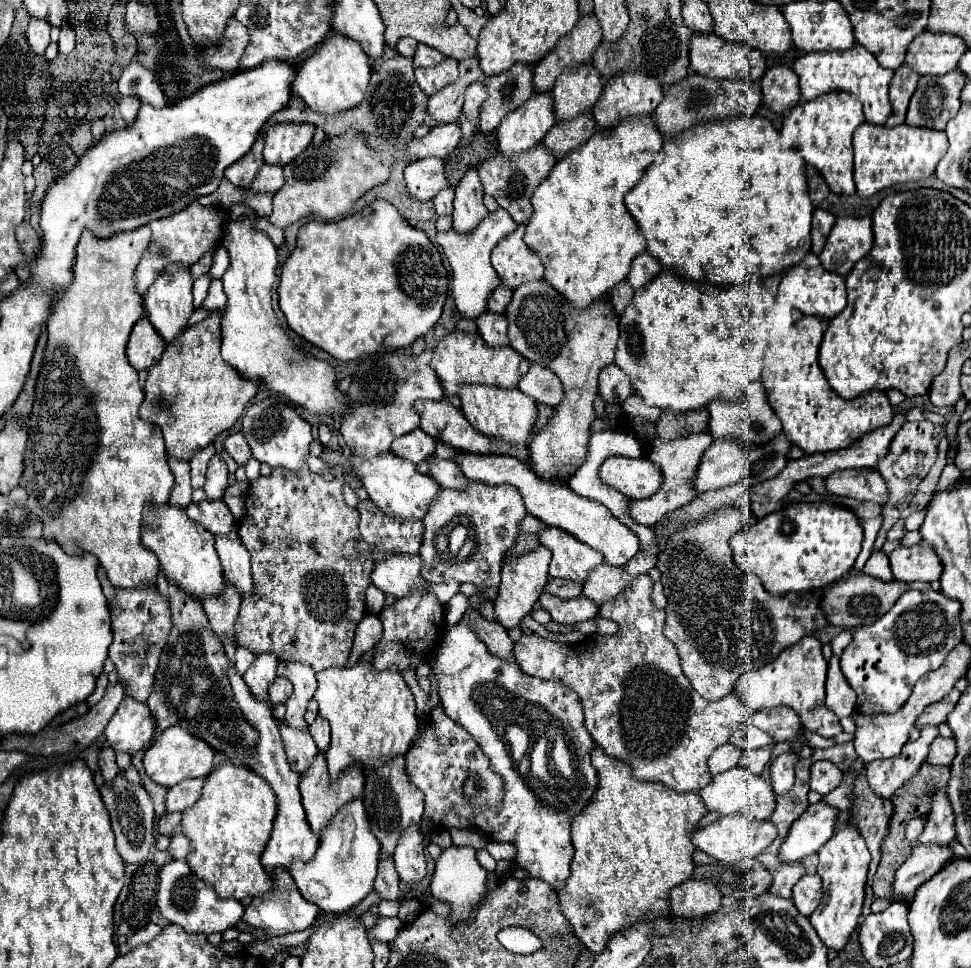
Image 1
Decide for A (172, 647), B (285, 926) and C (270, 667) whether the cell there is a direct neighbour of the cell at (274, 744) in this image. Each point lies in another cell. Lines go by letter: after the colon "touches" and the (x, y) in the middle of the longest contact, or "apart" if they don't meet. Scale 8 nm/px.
A: touches (242, 714)
B: touches (277, 867)
C: touches (252, 691)

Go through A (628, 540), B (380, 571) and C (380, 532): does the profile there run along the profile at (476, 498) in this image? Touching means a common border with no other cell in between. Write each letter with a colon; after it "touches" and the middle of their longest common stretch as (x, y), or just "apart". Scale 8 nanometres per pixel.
A: touches (503, 483)
B: touches (420, 566)
C: touches (422, 534)

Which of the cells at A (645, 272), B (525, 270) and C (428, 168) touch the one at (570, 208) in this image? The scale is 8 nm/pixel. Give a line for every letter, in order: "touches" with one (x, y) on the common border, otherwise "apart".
A: touches (632, 262)
B: touches (534, 251)
C: apart

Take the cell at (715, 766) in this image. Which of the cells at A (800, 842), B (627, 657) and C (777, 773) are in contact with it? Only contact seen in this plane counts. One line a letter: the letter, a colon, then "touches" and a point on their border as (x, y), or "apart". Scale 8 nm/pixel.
A: apart
B: touches (711, 755)
C: apart

